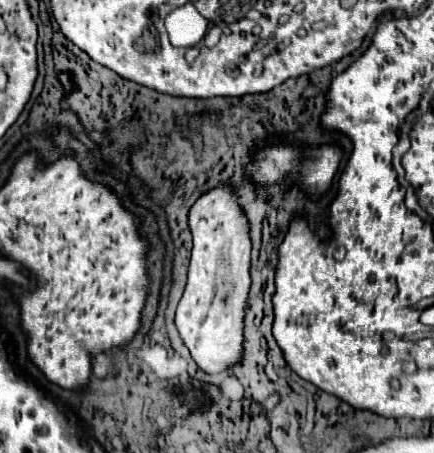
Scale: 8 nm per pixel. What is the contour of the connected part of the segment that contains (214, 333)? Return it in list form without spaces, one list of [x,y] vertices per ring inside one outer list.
[[[219,186],[205,192],[193,204],[189,212],[189,226],[193,232],[193,252],[175,324],[197,366],[205,372],[223,372],[241,360],[243,350],[243,308],[251,284],[249,224],[233,190]]]

